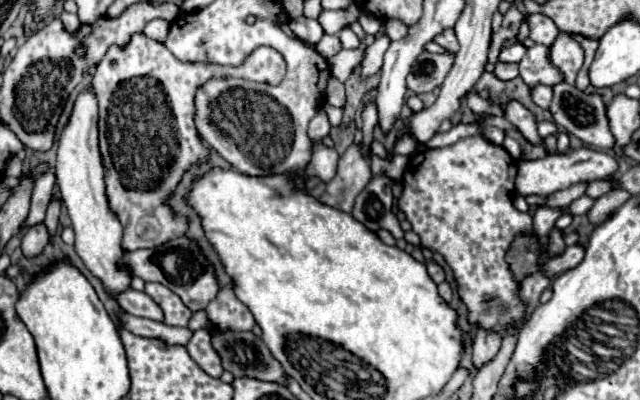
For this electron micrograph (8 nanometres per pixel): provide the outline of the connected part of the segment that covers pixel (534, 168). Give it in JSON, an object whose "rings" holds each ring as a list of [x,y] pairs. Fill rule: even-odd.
{"rings":[[[588,147],[582,149],[570,149],[566,155],[546,155],[544,159],[538,161],[526,161],[518,163],[518,175],[516,175],[516,191],[522,197],[528,195],[542,195],[548,197],[560,189],[570,187],[572,183],[578,181],[596,181],[596,179],[608,179],[616,171],[618,163],[612,155],[592,151]]]}

